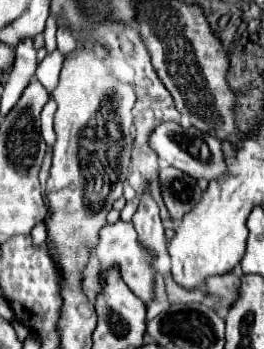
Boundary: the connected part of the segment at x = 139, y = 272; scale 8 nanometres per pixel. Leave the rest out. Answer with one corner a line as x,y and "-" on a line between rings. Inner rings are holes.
119,220
119,222
111,224
111,226
109,224
103,226
103,230
99,232
99,242
97,242
94,253
100,262
102,270
108,270
109,266
115,264
115,262
119,264
125,284
131,288
131,292
137,298
141,298
145,304
149,304
153,300
153,296
155,296
155,268
153,268
153,264
155,264
157,256
151,254
151,250
147,250
139,242
137,232
135,232
131,222

